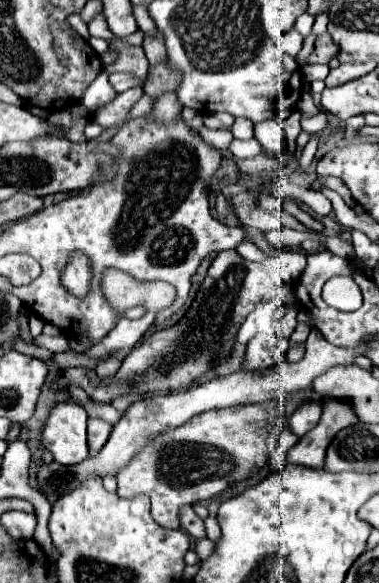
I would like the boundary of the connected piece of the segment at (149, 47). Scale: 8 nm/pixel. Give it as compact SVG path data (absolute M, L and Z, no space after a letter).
M158 33L156 39L150 39L150 37L146 35L142 47L144 47L144 51L146 51L146 57L148 57L150 65L156 65L156 63L166 61L166 49L164 49L164 37L162 37L162 33Z

